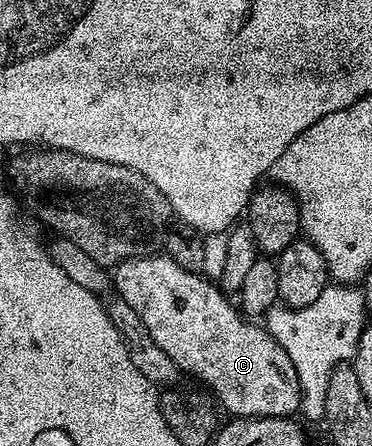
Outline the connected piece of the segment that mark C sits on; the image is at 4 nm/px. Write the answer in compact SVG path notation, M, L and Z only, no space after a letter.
M167 253L156 254L133 255L131 259L124 259L114 267L115 294L142 317L155 344L167 357L173 359L181 372L189 371L190 374L197 375L210 390L216 391L221 405L229 411L229 416L295 416L300 410L298 373L294 373L290 357L284 352L282 345L278 345L271 330L263 326L260 328L256 324L259 322L241 314L237 304L211 278L187 271Z

